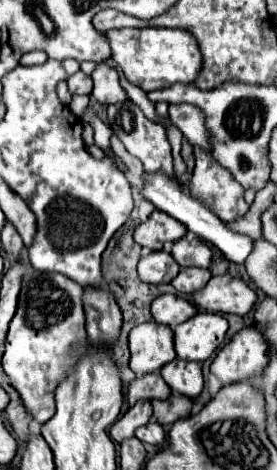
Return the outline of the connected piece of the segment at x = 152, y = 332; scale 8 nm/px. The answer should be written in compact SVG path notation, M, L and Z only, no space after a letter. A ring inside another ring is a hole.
M156 321L142 323L130 331L130 369L136 375L156 373L166 363L176 359L176 351L172 345L172 329L160 325Z

